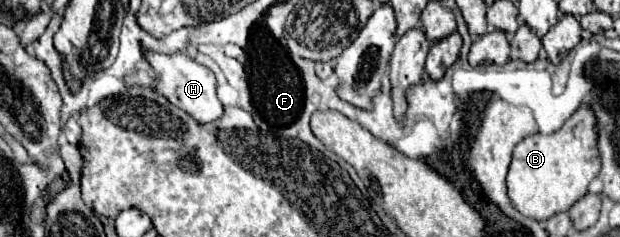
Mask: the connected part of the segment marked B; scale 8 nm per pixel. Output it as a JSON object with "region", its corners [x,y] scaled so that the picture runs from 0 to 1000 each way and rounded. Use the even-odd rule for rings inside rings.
{"region":[[[937,443],[902,553],[889,570],[853,570],[831,620],[818,730],[818,823],[840,907],[879,932],[905,890],[918,890],[924,857],[947,814],[950,772],[969,713],[960,536],[956,468]]]}

